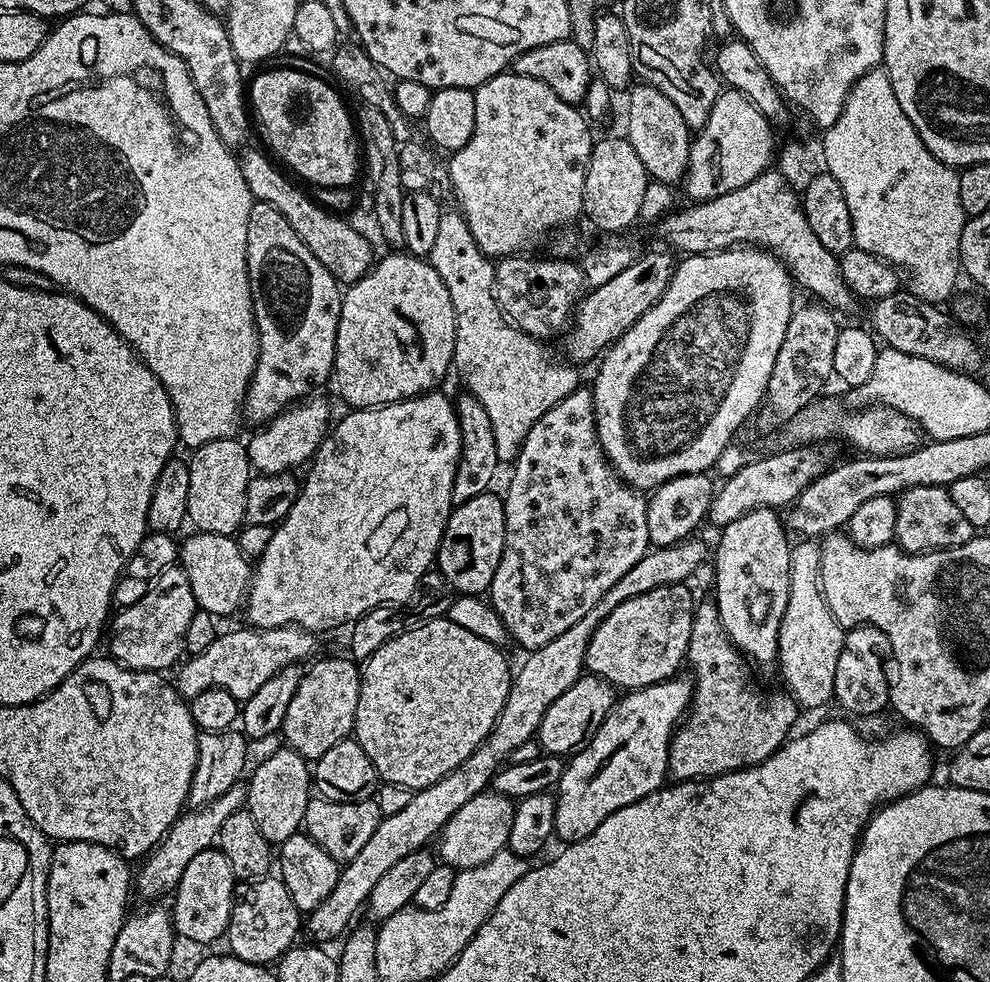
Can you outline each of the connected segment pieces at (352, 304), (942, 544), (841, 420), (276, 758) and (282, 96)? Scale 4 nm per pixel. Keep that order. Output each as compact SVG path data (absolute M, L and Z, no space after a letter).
M392 250L375 261L362 278L343 289L340 317L334 350L334 384L349 409L378 408L399 400L411 400L441 387L444 375L453 367L456 341L454 306L446 282L438 278L438 270L427 259L404 250Z
M919 484L906 488L896 500L895 543L905 552L931 552L933 548L953 548L973 539L974 530L970 521L958 510L954 498L950 498L947 487Z
M817 399L802 413L804 432L812 439L809 441L824 442L827 441L824 440L827 436L837 436L838 439L860 448L856 450L861 453L874 456L901 456L904 452L912 452L919 448L922 443L920 427L898 410L874 403L867 406L855 406L856 408L850 410L843 408L840 404L835 404L832 400L824 399Z
M280 746L277 752L272 752L256 769L251 769L250 775L247 777L248 798L246 801L246 811L254 818L254 822L258 822L258 830L262 830L262 838L266 838L268 843L273 846L279 846L286 842L286 838L290 838L293 834L301 831L304 815L306 814L306 806L310 799L310 764L303 756L292 748Z
M296 68L260 72L250 80L250 108L255 119L260 119L269 146L301 176L305 185L352 188L357 183L362 172L362 149L354 116L326 81Z

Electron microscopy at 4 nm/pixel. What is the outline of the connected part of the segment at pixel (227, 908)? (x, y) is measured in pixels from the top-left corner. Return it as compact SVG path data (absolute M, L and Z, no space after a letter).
M219 847L207 848L195 856L190 866L186 866L186 874L182 874L171 897L170 911L177 937L184 939L185 936L196 944L208 944L219 936L221 939L228 931L237 883L235 874L230 870L230 862L226 862L226 854L222 854Z

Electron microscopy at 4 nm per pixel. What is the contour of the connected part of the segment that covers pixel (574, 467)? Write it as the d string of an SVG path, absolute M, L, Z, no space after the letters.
M588 386L576 388L574 394L566 394L566 398L562 398L562 402L550 406L550 410L546 410L546 414L542 414L542 418L538 418L538 422L534 422L534 426L530 426L520 447L520 453L516 455L511 468L512 477L508 480L508 493L503 493L502 496L504 502L504 544L500 548L502 556L498 562L498 570L494 570L490 603L494 606L498 616L502 618L511 639L517 640L524 650L535 650L546 646L546 642L558 638L558 634L562 634L562 630L570 630L570 626L574 626L574 622L578 622L578 618L582 618L582 614L594 610L594 602L598 602L598 598L602 598L602 594L606 594L606 590L610 590L610 586L614 586L614 582L618 582L618 578L622 578L622 574L626 574L626 570L630 570L630 566L637 564L650 551L648 531L646 530L648 502L643 491L629 486L619 476L616 469L609 464L608 455L605 454L604 447L600 444L596 433L596 407L591 387Z

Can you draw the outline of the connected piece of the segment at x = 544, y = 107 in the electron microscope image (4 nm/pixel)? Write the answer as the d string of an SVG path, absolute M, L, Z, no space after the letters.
M505 70L490 78L481 88L475 89L474 98L474 134L466 146L462 146L457 152L451 153L448 159L448 176L452 179L452 192L456 195L459 211L464 213L466 222L470 226L470 234L474 234L474 242L478 242L480 249L493 258L503 258L517 254L527 253L536 244L536 239L543 232L551 233L553 230L563 229L577 215L584 210L584 183L586 182L586 170L590 162L594 135L588 129L589 121L585 113L575 104L562 102L546 82L538 82L538 78L520 76L517 72Z

